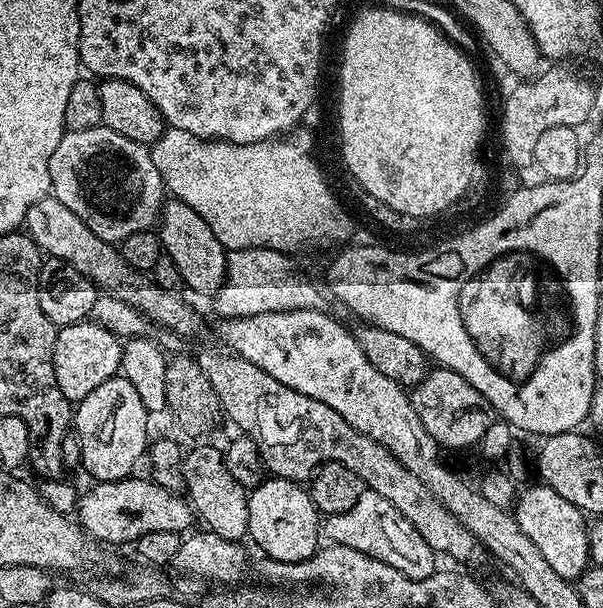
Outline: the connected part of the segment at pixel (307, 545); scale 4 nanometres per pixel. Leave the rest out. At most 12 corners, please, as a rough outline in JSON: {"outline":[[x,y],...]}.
{"outline":[[293,480],[248,493],[248,539],[270,561],[319,547],[319,513]]}

